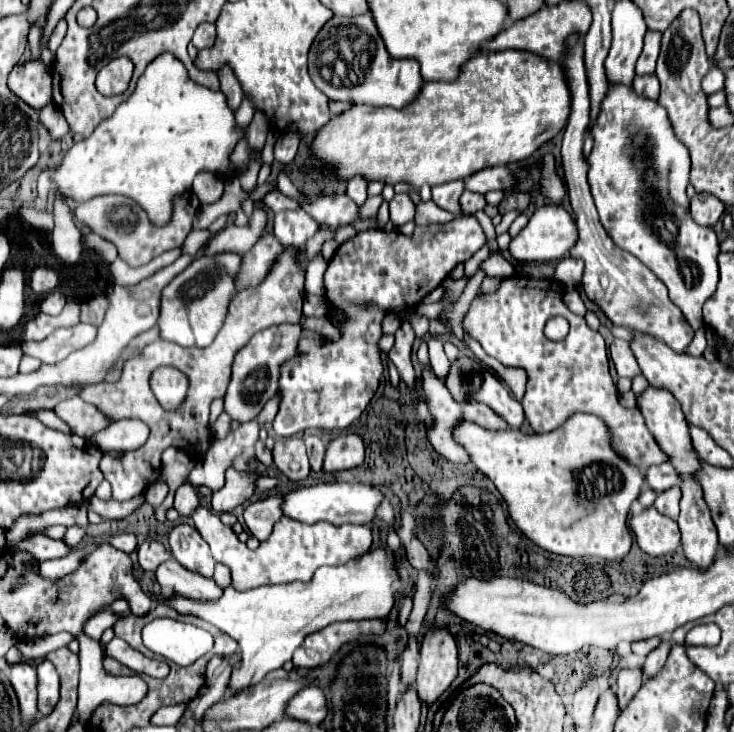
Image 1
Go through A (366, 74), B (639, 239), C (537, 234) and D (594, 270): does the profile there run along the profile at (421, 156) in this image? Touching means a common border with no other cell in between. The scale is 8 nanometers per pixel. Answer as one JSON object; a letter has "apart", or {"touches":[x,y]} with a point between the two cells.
{"A":{"touches":[392,106]},"B":"apart","C":"apart","D":{"touches":[570,92]}}

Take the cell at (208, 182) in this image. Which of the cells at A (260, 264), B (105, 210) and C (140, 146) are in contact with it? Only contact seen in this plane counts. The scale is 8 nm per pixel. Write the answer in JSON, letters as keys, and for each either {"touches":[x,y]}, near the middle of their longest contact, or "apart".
{"A":"apart","B":{"touches":[196,196]},"C":{"touches":[206,172]}}

